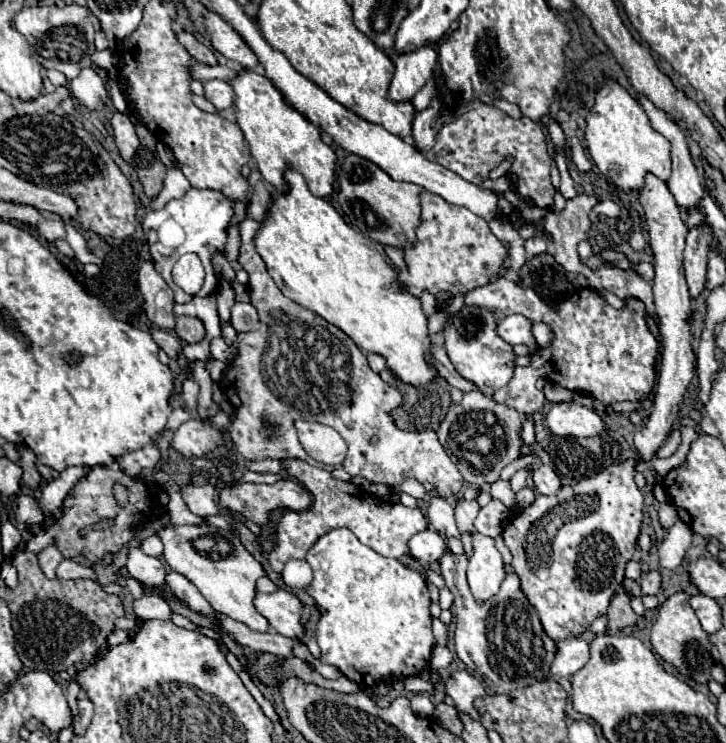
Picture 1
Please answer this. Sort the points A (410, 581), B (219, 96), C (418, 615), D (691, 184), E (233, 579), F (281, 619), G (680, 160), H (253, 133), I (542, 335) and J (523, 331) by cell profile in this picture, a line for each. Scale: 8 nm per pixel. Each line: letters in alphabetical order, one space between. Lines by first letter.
A C
B
D G
E
F
H
I
J

